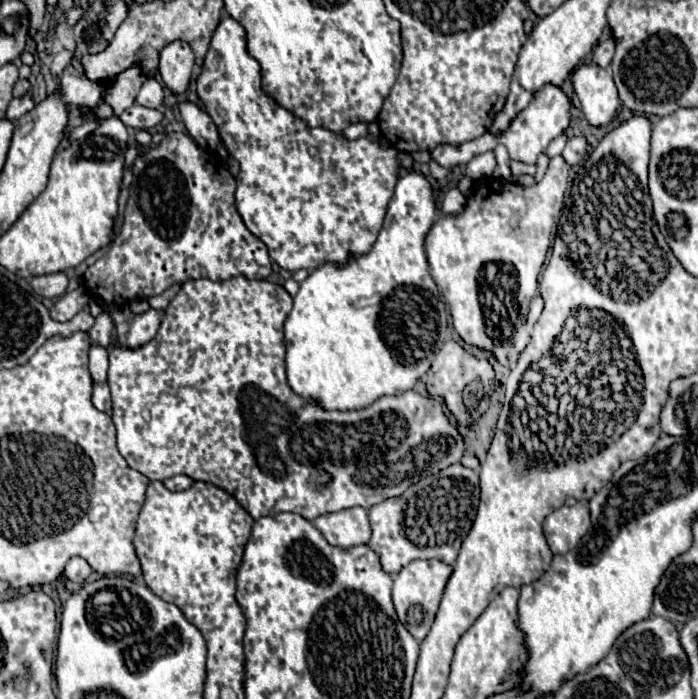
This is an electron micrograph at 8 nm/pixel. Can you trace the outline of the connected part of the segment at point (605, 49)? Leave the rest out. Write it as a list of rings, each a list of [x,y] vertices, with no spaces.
[[[604,38],[598,42],[598,46],[594,48],[594,62],[598,66],[608,66],[610,60],[614,56],[614,38]]]

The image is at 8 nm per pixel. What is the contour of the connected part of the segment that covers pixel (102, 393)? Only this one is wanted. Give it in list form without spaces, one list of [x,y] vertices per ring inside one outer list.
[[[98,382],[94,384],[94,394],[92,394],[92,402],[98,410],[110,414],[112,412],[112,400],[110,400],[110,390],[106,382]]]

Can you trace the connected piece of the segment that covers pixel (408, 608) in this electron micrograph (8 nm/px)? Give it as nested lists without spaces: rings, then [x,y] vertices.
[[[416,560],[416,562],[410,562],[404,570],[400,570],[398,576],[394,576],[392,600],[394,600],[398,620],[404,624],[404,628],[416,640],[426,638],[426,634],[434,622],[434,616],[436,616],[436,610],[438,610],[438,604],[440,604],[440,598],[444,594],[444,586],[446,586],[450,574],[452,574],[452,566],[444,566],[444,562]]]

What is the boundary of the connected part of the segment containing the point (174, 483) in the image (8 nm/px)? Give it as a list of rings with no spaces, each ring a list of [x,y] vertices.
[[[180,474],[180,476],[172,476],[166,480],[166,488],[168,490],[186,490],[192,486],[192,478]]]

